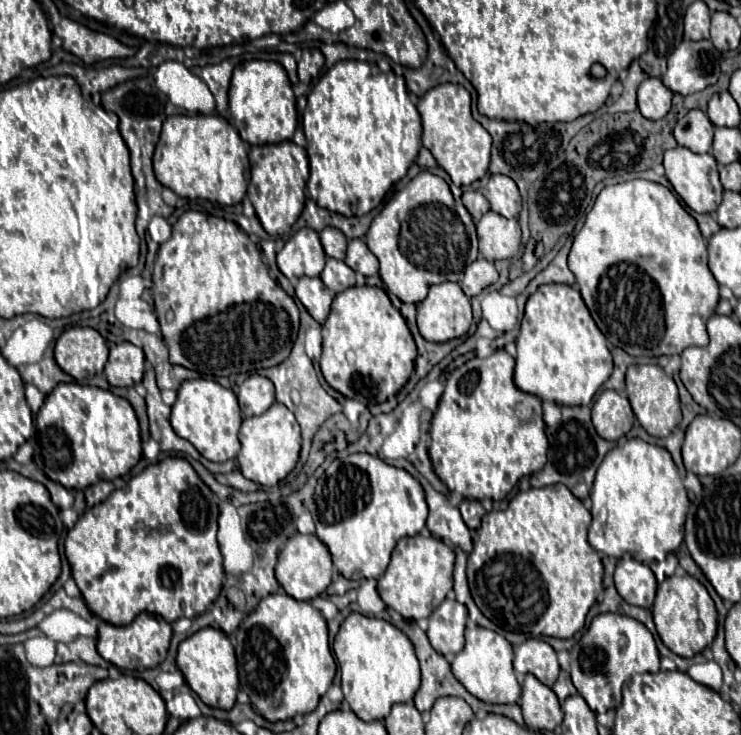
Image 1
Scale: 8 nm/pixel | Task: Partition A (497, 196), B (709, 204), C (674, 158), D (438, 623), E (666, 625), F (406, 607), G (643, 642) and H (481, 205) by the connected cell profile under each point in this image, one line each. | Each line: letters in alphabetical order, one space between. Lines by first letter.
A
B C
D
E
F
G
H

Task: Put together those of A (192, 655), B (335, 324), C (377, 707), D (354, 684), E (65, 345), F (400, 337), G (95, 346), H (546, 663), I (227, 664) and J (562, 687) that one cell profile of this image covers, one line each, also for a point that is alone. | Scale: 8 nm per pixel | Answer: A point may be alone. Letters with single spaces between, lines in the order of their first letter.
A I
B F
C D
E G
H
J

